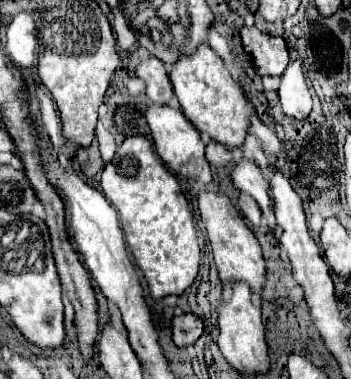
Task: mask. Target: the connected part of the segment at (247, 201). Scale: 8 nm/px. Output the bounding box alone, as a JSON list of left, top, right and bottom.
[238,192,262,228]

